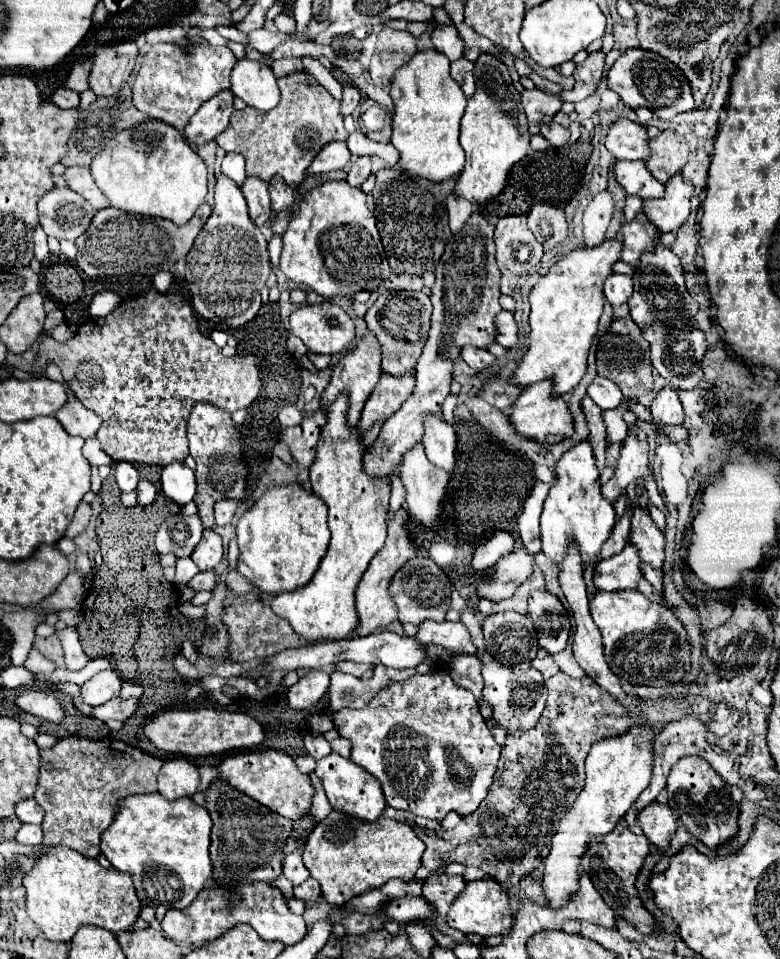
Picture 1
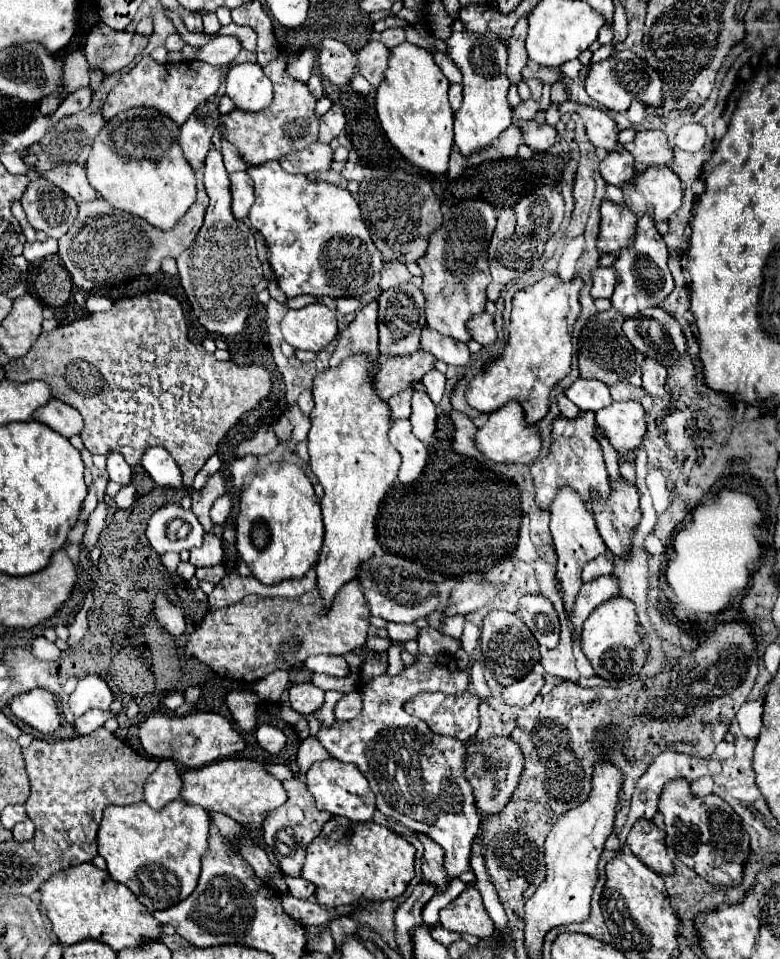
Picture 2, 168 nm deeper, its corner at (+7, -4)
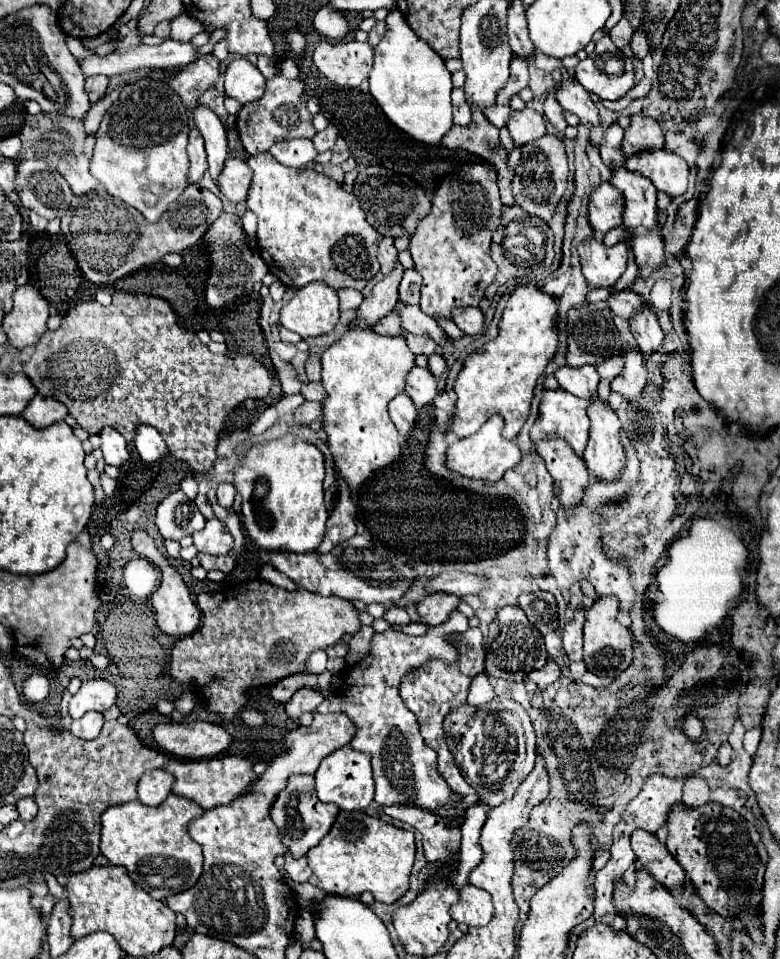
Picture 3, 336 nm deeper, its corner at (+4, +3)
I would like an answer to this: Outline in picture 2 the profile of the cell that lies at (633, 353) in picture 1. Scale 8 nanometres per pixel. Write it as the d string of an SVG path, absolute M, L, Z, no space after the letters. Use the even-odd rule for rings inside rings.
M614 308L606 312L596 312L592 318L588 318L578 340L580 378L596 378L610 386L636 370L634 348L628 342L628 338L622 334L622 322L624 322L624 316L620 316Z

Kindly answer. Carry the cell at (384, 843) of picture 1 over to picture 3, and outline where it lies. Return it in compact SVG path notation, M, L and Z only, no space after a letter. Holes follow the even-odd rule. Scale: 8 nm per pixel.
M341 811L331 833L309 849L305 857L313 871L309 883L321 891L341 897L359 897L363 891L369 891L375 901L391 905L409 889L409 875L415 861L415 835L413 831L399 829L365 813Z

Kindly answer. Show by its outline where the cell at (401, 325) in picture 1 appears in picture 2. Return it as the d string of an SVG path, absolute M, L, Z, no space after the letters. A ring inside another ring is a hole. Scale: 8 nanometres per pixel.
M412 282L400 284L400 288L392 288L380 294L380 354L384 356L400 356L400 354L414 354L420 348L420 330L424 326L424 296L420 288Z

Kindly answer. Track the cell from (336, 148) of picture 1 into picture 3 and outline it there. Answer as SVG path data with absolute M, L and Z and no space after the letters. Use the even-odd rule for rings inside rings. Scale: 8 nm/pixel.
M311 139L279 141L279 145L273 145L269 153L287 167L303 167L303 165L315 161L315 157L317 157L317 151L315 151Z

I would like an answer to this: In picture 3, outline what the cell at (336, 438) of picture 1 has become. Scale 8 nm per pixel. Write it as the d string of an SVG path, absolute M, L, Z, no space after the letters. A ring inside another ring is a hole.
M351 329L345 331L345 335L321 355L321 365L323 365L323 387L327 391L327 397L321 401L323 411L321 429L327 437L327 447L333 455L337 479L347 483L351 497L357 497L363 483L369 481L375 471L385 469L387 465L391 465L401 457L401 437L389 419L387 405L395 395L405 391L407 383L405 379L411 367L415 365L415 355L407 349L405 337L383 337L375 331Z

